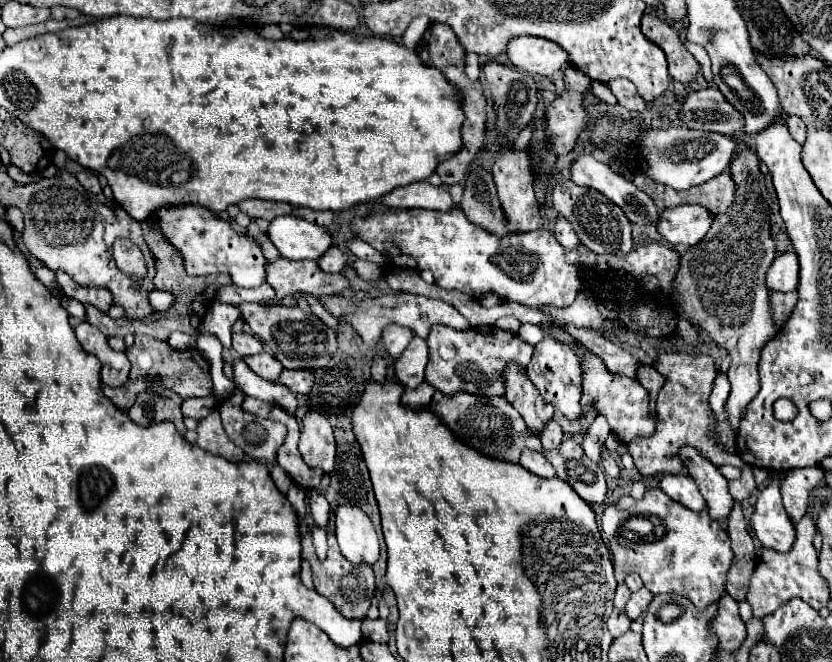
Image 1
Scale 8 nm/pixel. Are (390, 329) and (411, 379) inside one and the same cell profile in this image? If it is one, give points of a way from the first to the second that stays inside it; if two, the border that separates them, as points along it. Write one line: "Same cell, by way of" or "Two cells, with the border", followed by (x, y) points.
Two cells, with the border (396, 361), (401, 357), (401, 354), (403, 354), (405, 348), (407, 348), (407, 346), (411, 343), (411, 340), (413, 340), (413, 338), (416, 335)

